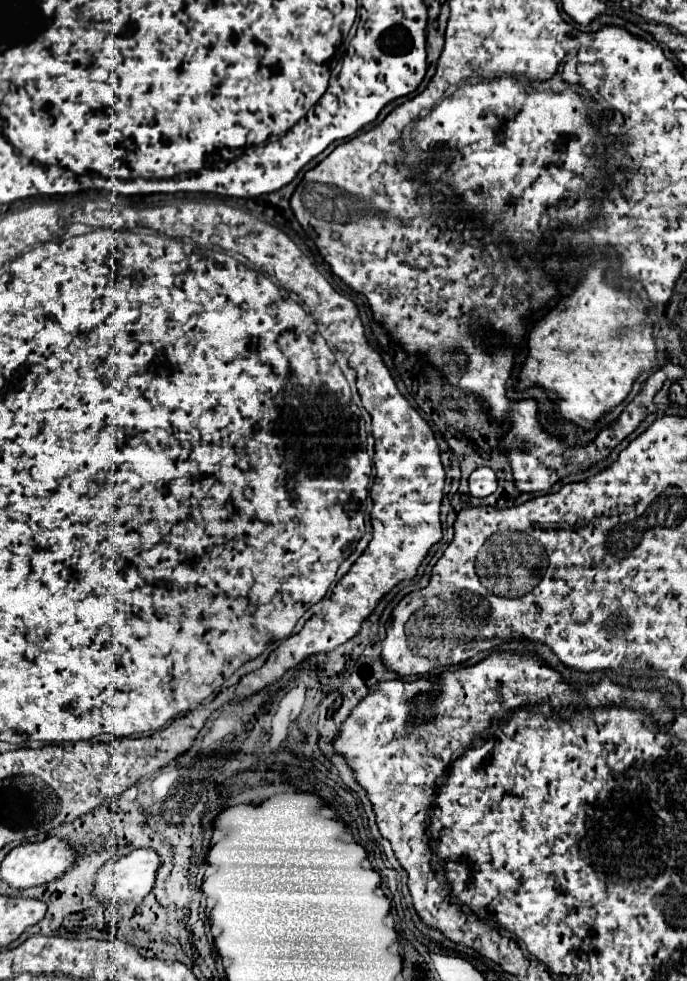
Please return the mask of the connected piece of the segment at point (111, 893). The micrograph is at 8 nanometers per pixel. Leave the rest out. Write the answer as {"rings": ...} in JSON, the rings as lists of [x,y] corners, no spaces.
{"rings":[[[134,850],[128,856],[120,856],[118,860],[108,860],[102,864],[102,868],[96,874],[92,894],[100,904],[110,904],[114,900],[134,900],[134,898],[144,898],[152,886],[154,886],[154,876],[160,866],[160,858],[154,850]]]}

